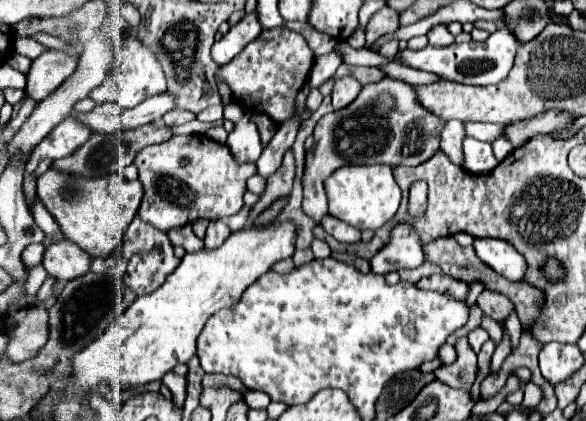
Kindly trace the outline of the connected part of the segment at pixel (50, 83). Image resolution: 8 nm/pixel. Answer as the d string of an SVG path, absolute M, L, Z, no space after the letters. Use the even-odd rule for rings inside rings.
M49 48L31 64L25 88L27 96L33 102L45 100L75 72L75 68L77 68L77 58Z

